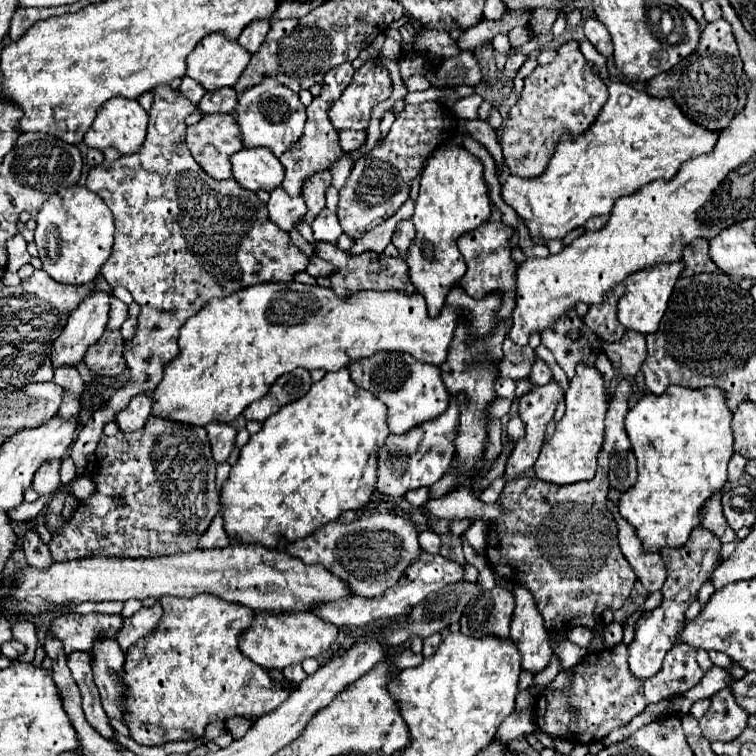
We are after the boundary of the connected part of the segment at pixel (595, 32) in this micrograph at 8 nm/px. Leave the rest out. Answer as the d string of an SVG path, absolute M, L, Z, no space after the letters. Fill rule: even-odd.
M588 19L584 23L584 35L586 39L604 55L604 57L612 57L612 39L608 35L608 29L598 21L598 19Z

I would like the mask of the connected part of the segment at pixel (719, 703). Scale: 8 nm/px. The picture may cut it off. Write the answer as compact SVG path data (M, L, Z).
M722 689L712 697L712 705L700 719L702 735L712 741L734 741L748 725L748 713L736 703L732 691Z

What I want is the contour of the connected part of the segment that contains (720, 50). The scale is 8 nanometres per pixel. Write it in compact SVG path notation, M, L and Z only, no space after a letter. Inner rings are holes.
M718 19L716 23L708 23L704 27L700 45L688 59L672 67L672 71L660 73L646 83L646 93L658 99L670 97L676 101L680 111L696 125L708 131L722 131L736 115L736 87L740 75L742 63L732 35L732 27L728 27L724 19Z

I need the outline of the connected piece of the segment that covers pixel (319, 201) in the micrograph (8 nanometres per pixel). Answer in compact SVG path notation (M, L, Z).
M318 171L302 183L302 197L306 201L308 213L302 219L298 219L298 223L312 223L314 215L320 213L320 209L324 209L324 191L326 187L330 187L330 181L330 171Z

